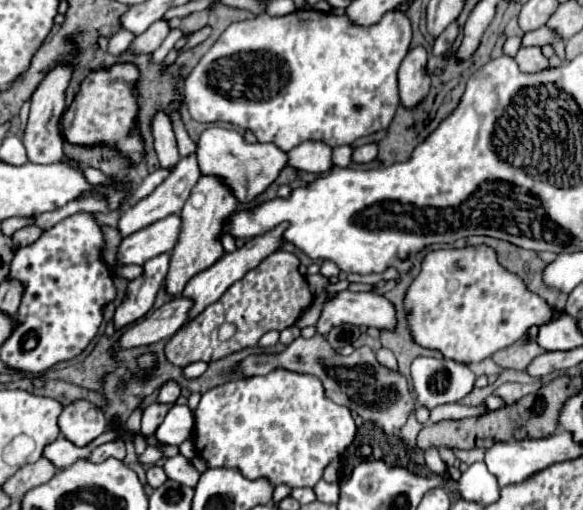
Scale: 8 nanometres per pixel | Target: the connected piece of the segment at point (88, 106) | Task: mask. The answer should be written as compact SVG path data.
M114 63L106 69L92 71L74 95L70 107L60 119L60 137L72 145L108 145L116 149L130 167L136 167L146 157L146 145L138 125L138 81L140 69L134 63Z

